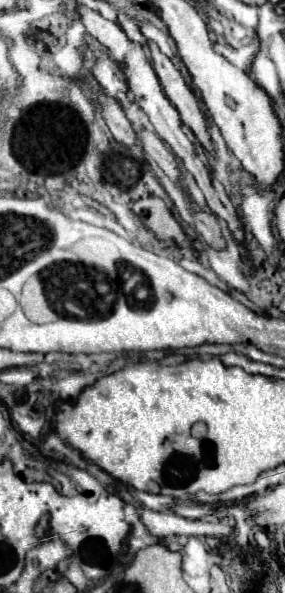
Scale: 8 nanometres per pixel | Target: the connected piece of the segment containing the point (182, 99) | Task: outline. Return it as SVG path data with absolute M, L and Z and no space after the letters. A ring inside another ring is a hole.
M148 40L148 48L150 48L150 54L152 54L154 70L160 78L160 84L162 84L168 100L178 108L182 122L196 134L200 144L212 154L212 140L210 140L210 134L208 134L206 116L200 110L200 104L198 104L194 92L188 88L182 74L172 64L172 60L166 54L162 54L160 48L152 40Z

